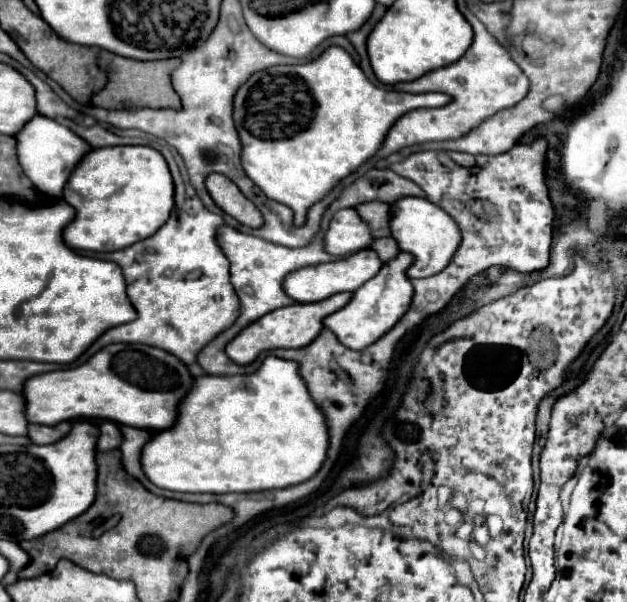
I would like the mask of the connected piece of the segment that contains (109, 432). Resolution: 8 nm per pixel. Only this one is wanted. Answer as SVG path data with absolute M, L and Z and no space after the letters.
M103 421L99 431L101 431L101 435L99 435L99 441L97 441L97 451L107 453L107 451L113 451L113 449L119 449L123 435L121 435L121 429L119 429L117 423Z

